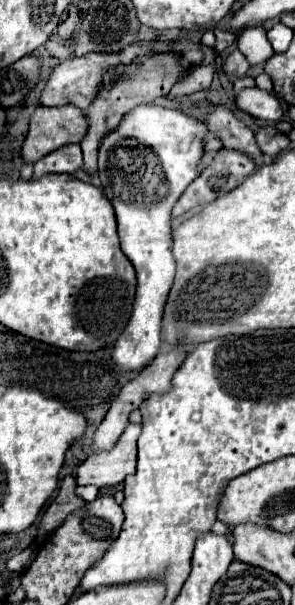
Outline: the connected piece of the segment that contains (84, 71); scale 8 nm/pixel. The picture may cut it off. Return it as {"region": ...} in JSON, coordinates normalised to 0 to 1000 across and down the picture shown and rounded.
{"region":[[[437,74],[437,78],[424,78],[424,84],[376,88],[376,91],[302,88],[302,91],[275,91],[275,94],[234,94],[220,101],[207,101],[193,111],[180,111],[180,117],[166,124],[166,134],[159,134],[159,144],[146,147],[146,154],[132,160],[132,174],[200,177],[200,174],[241,170],[268,180],[288,180],[329,154],[329,144],[336,144],[336,134],[342,134],[342,117],[356,111],[403,107],[403,104],[444,104],[464,91],[485,91],[485,88],[498,91],[498,88],[519,88],[519,84],[492,74]]]}

